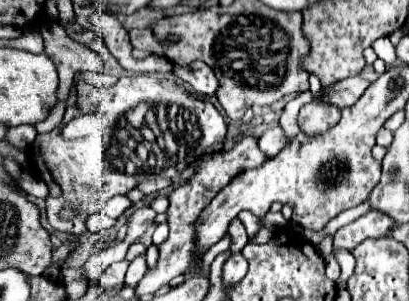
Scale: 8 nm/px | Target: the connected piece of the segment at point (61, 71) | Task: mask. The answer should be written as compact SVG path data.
M57 22L45 24L41 34L43 34L43 44L45 44L45 54L55 62L57 74L59 74L59 90L57 90L59 104L53 108L53 114L49 114L49 118L45 122L39 122L35 126L37 134L47 134L47 132L55 130L63 120L65 102L67 102L67 94L69 94L75 72L101 70L103 58L97 52L93 52L91 48L73 42Z

